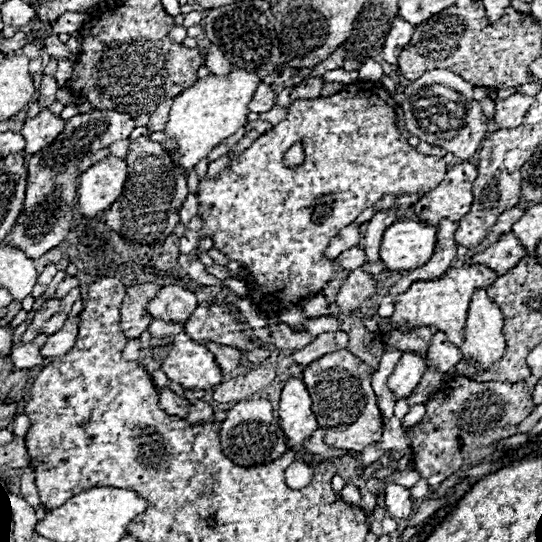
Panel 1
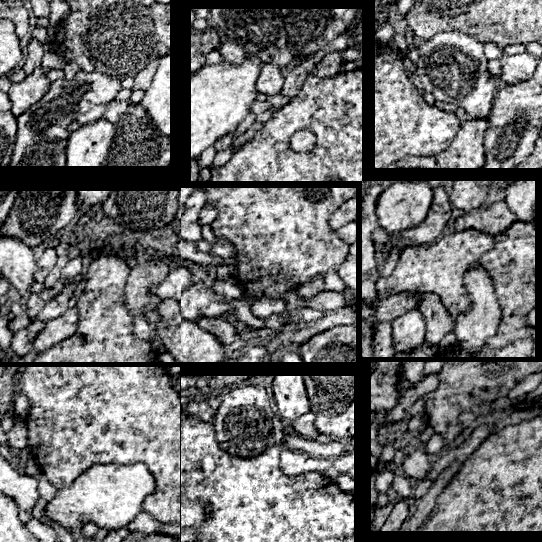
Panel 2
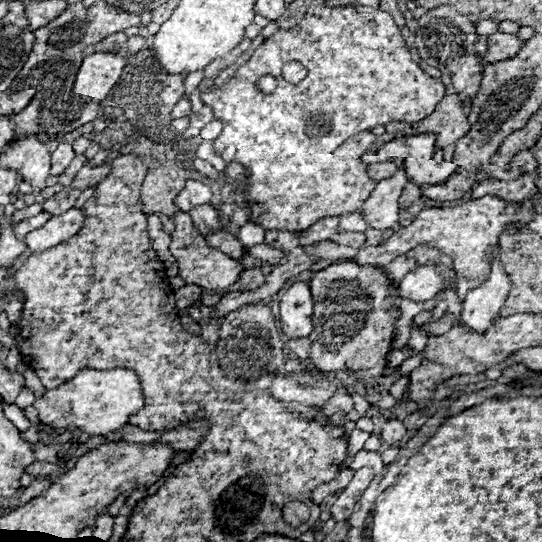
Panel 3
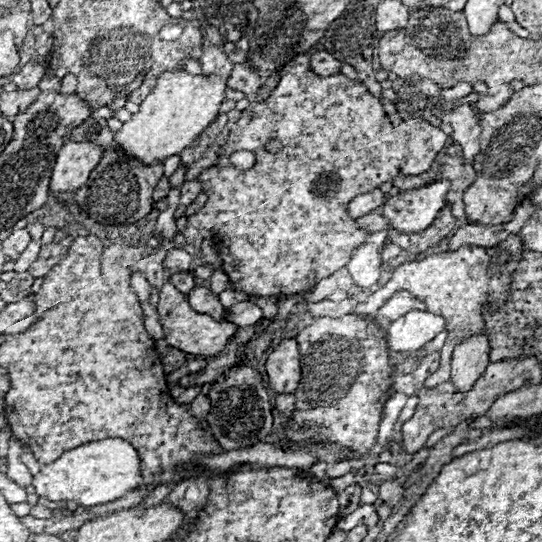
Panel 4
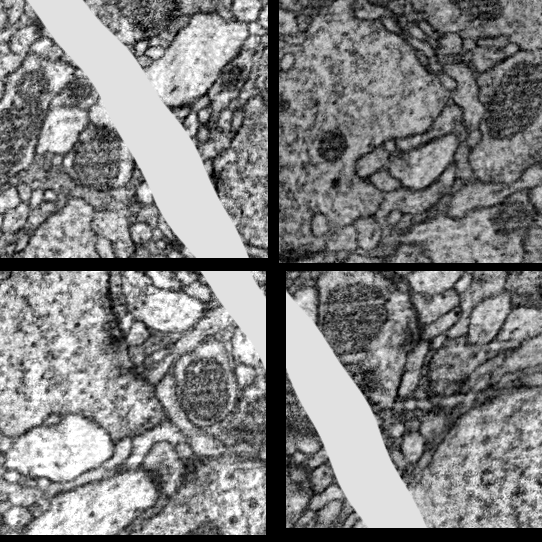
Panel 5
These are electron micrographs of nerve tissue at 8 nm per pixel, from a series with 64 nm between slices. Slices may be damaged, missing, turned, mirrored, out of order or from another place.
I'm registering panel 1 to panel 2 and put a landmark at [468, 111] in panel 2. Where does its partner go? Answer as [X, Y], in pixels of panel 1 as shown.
[455, 154]

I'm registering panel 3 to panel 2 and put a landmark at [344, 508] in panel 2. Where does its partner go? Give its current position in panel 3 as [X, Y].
[333, 439]

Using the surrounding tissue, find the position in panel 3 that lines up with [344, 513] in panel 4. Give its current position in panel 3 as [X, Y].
[348, 456]

